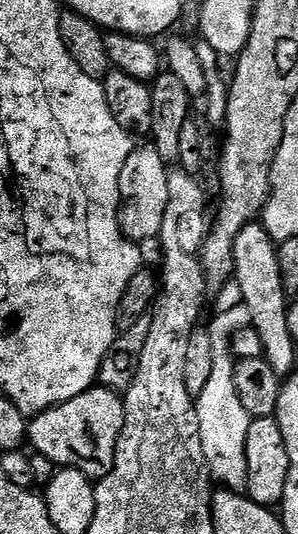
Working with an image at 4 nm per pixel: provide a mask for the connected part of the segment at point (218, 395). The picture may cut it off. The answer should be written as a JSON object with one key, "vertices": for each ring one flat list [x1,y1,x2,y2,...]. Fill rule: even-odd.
{"vertices":[[243,304,230,306,222,310,208,323,212,352,212,376,208,376,208,384,204,384,204,392,196,400,198,427,200,428,200,444,204,448,204,460,207,471,219,487,245,491,248,480,248,464,246,445,248,444,248,428,251,417,244,412,244,404,240,404,240,396,236,392,234,364,236,358,231,353,231,335,251,325,248,308]]}

